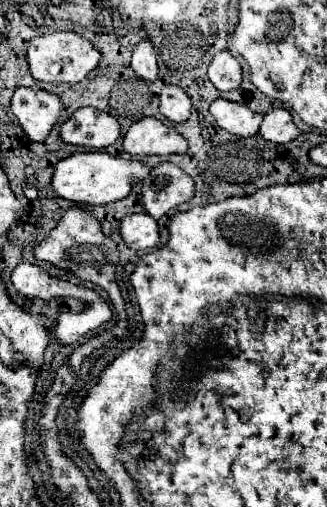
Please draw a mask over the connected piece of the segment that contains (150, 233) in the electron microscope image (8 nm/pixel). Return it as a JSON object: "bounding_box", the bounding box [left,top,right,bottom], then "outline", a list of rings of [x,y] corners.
{"bounding_box":[120,213,158,251],"outline":[[[146,213],[128,215],[120,221],[120,235],[134,251],[152,249],[158,245],[158,223]]]}

